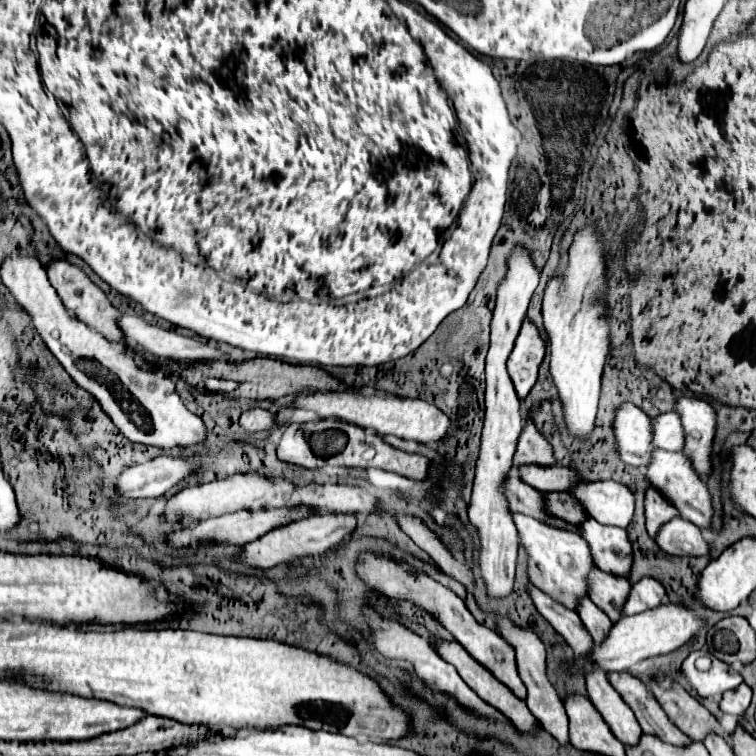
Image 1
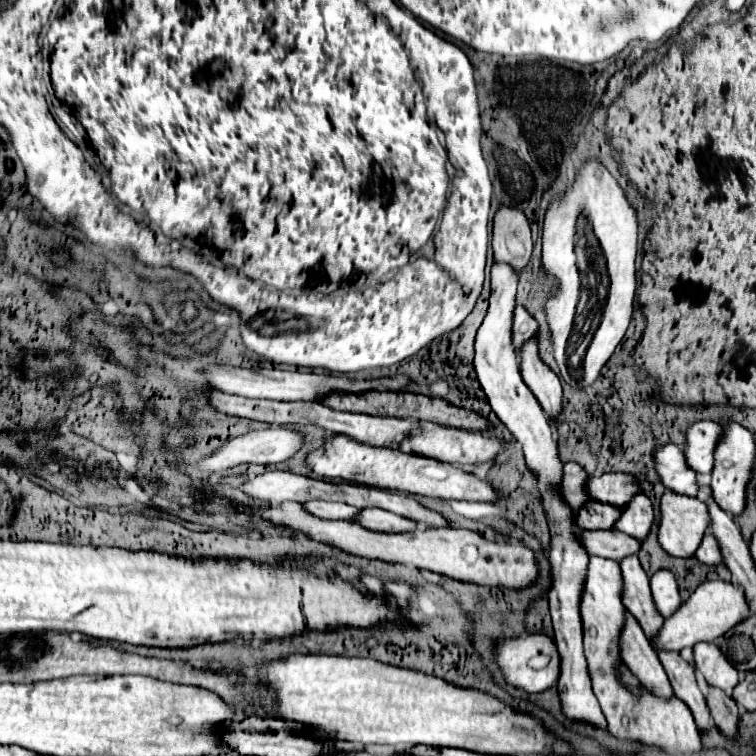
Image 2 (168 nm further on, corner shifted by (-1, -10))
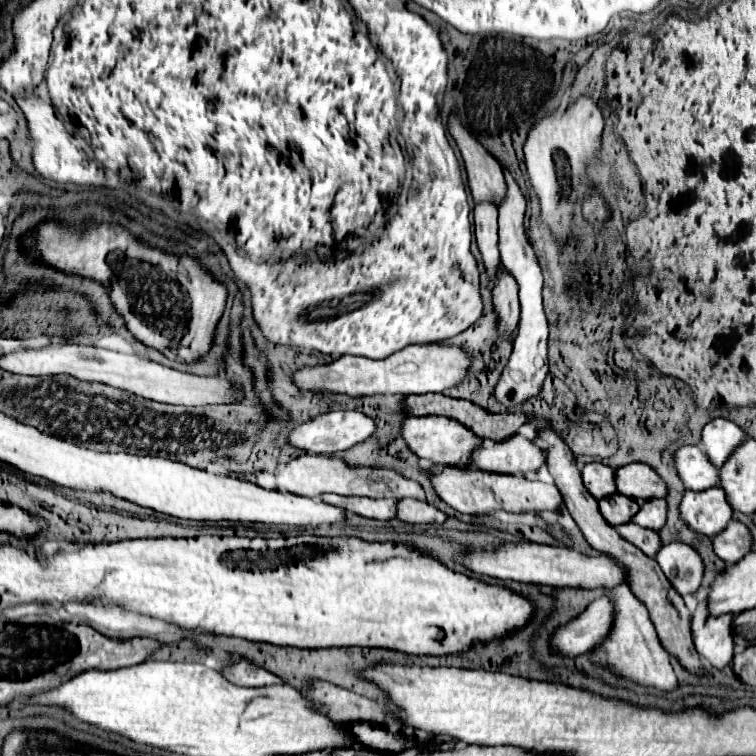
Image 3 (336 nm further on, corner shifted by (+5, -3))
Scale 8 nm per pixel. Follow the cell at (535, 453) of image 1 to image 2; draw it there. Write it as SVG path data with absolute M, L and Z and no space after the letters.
M563 463L563 477L559 483L559 495L567 503L567 507L571 507L573 511L575 511L575 507L581 507L585 501L589 501L585 487L581 487L587 477L589 475L577 463Z

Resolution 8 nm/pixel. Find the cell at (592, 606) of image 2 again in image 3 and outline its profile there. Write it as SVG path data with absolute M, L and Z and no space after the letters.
M627 584L617 586L613 590L607 590L607 596L613 598L613 602L617 604L617 612L615 612L615 622L613 622L613 632L609 634L609 640L605 640L605 644L593 648L593 660L597 664L605 664L609 666L613 672L621 674L621 676L629 676L639 684L647 684L647 686L655 686L661 692L667 690L675 690L677 686L677 676L669 664L669 652L663 648L663 644L657 638L657 632L653 628L653 622L649 620L649 612L645 612L645 606L641 604L641 600L637 600L631 592L631 588Z

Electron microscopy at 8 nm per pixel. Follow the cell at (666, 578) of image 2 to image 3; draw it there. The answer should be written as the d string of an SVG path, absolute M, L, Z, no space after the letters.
M685 542L665 544L657 552L657 562L679 594L695 592L701 586L705 564L699 552L689 544Z

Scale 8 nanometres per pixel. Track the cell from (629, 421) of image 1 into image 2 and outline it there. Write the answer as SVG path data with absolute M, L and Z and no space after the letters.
M667 443L667 445L655 447L651 451L651 459L653 459L653 471L657 473L659 481L667 489L677 491L681 495L695 497L697 473L687 469L687 463L683 459L683 451L677 445Z

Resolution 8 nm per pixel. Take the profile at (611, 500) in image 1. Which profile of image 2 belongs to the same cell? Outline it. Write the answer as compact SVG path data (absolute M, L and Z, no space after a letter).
M639 493L639 495L633 495L629 503L619 507L619 511L621 511L621 517L615 521L615 529L643 541L653 523L651 501L643 493Z

